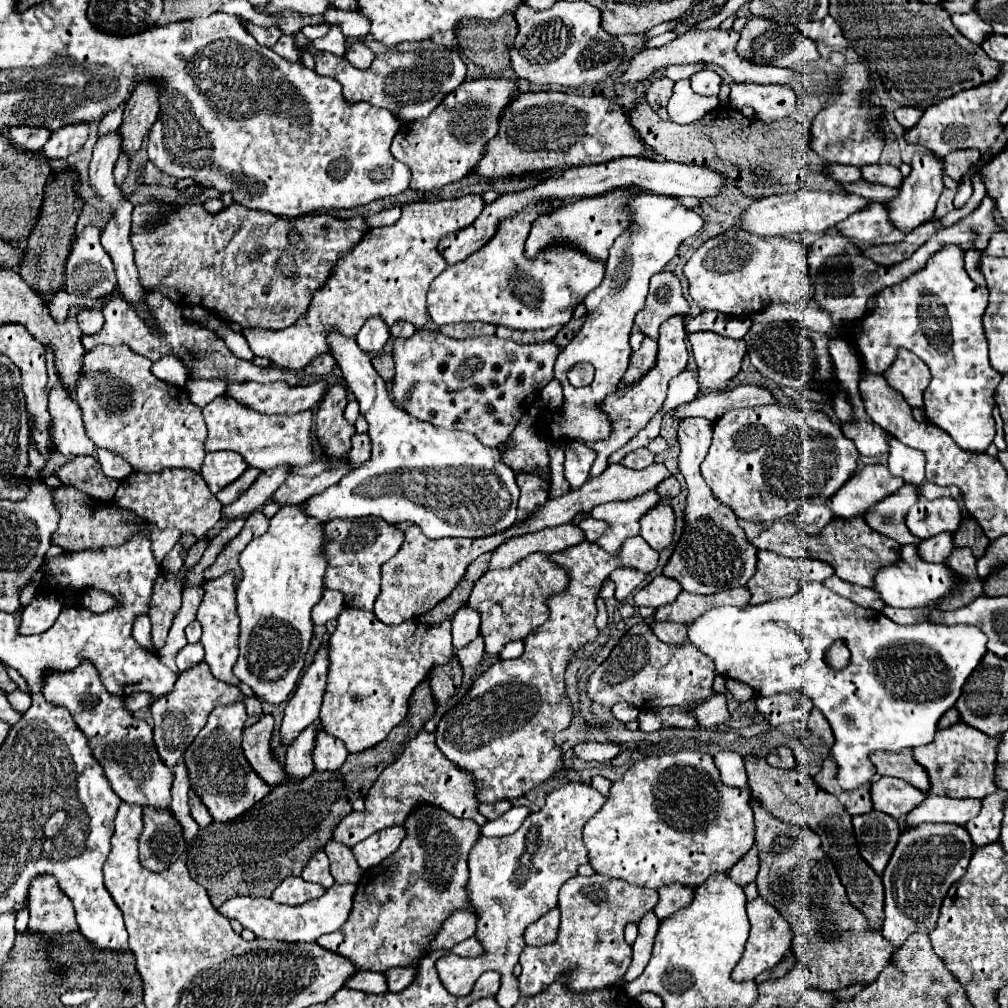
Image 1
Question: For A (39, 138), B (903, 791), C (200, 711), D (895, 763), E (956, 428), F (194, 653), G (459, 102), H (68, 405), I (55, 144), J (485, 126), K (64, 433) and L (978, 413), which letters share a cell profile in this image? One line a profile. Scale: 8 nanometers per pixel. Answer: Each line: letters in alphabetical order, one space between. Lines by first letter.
A
B
C
D
E L
F
G J
H K
I

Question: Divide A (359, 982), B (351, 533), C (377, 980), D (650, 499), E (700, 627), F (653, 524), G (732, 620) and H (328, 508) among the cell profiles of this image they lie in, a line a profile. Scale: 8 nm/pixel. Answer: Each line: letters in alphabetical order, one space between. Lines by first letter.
A C
B
D
E G
F
H

